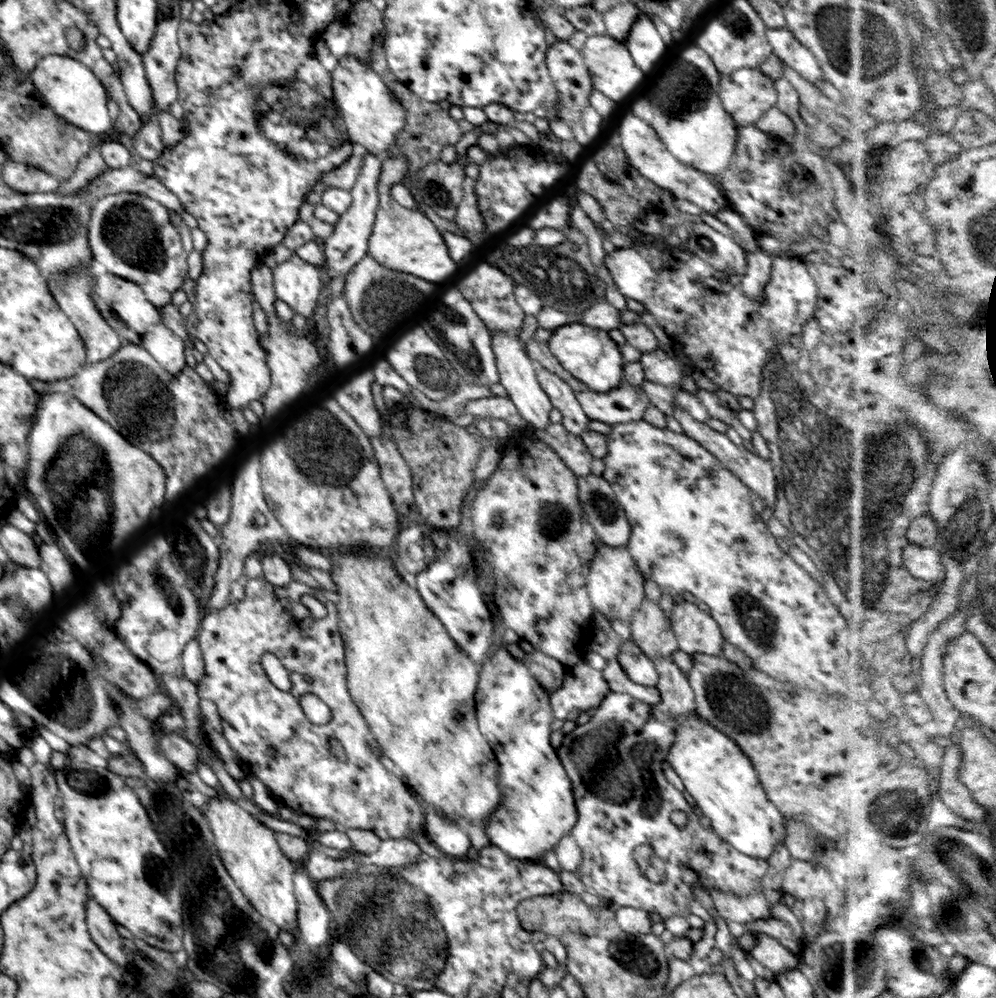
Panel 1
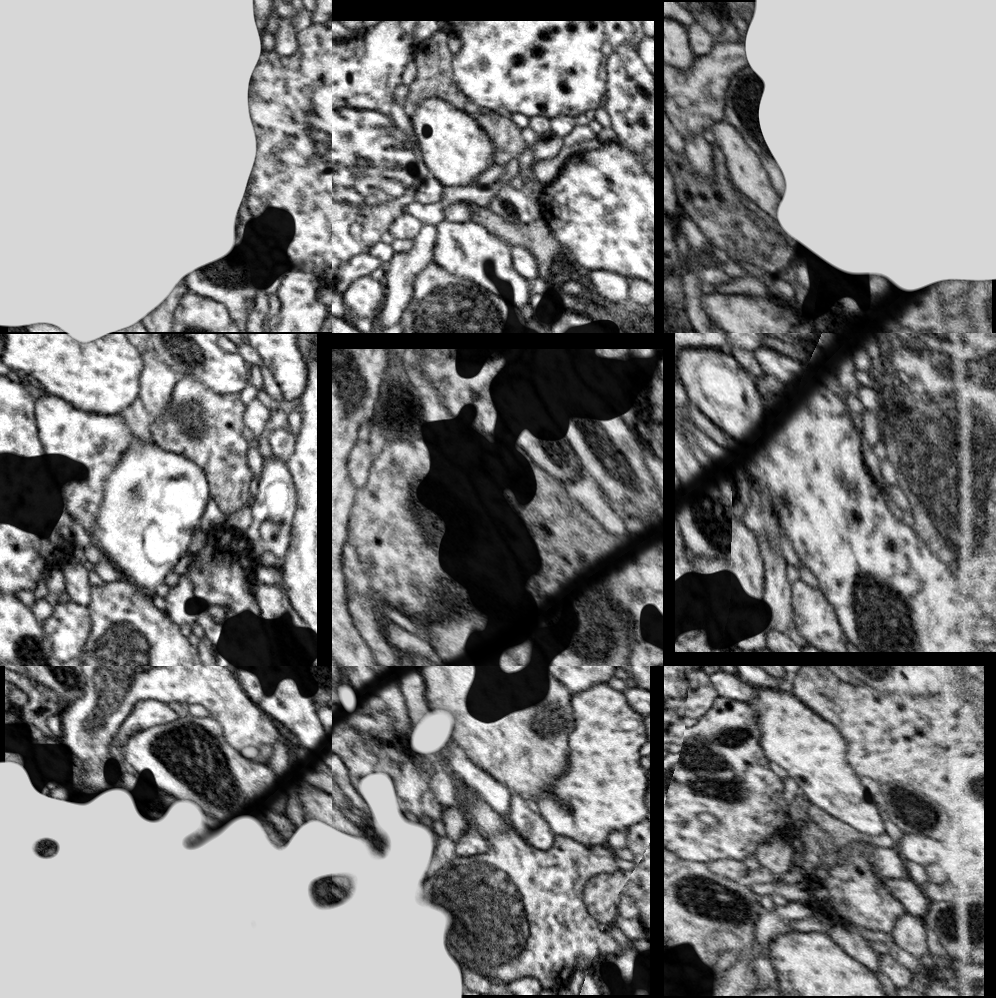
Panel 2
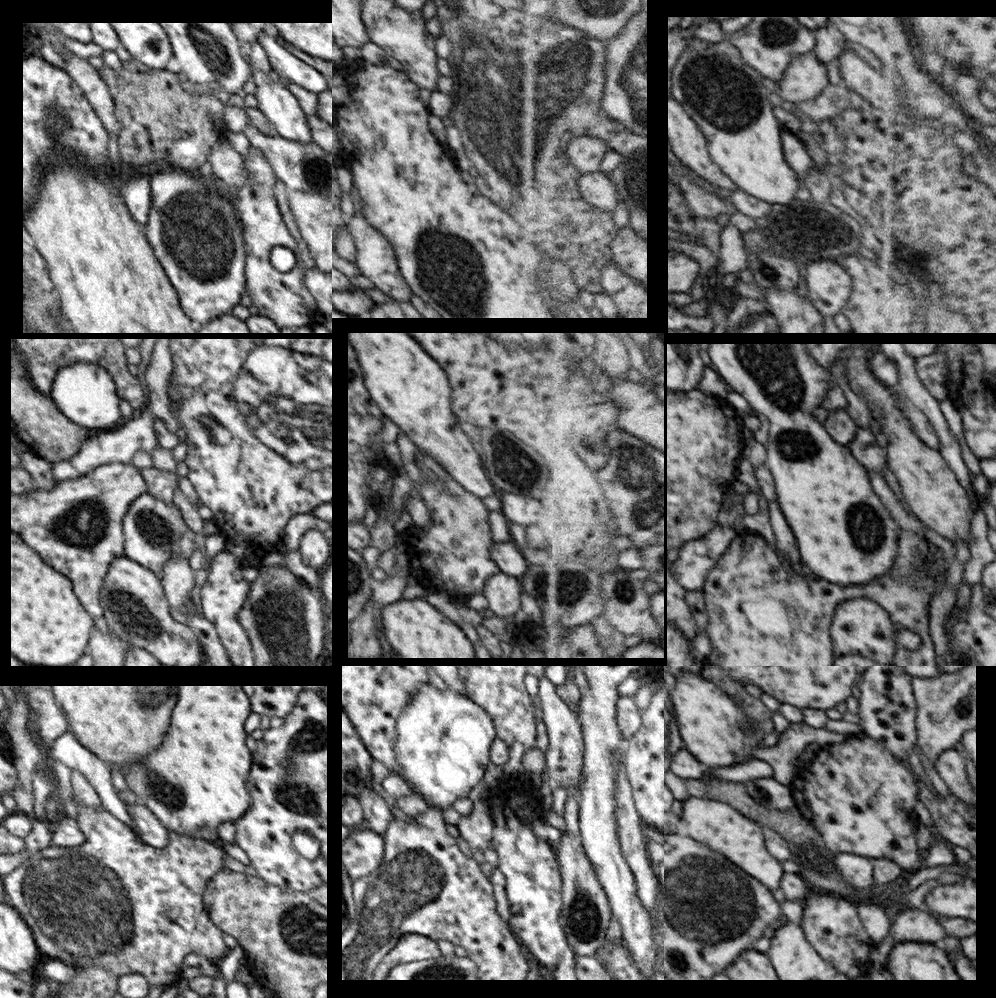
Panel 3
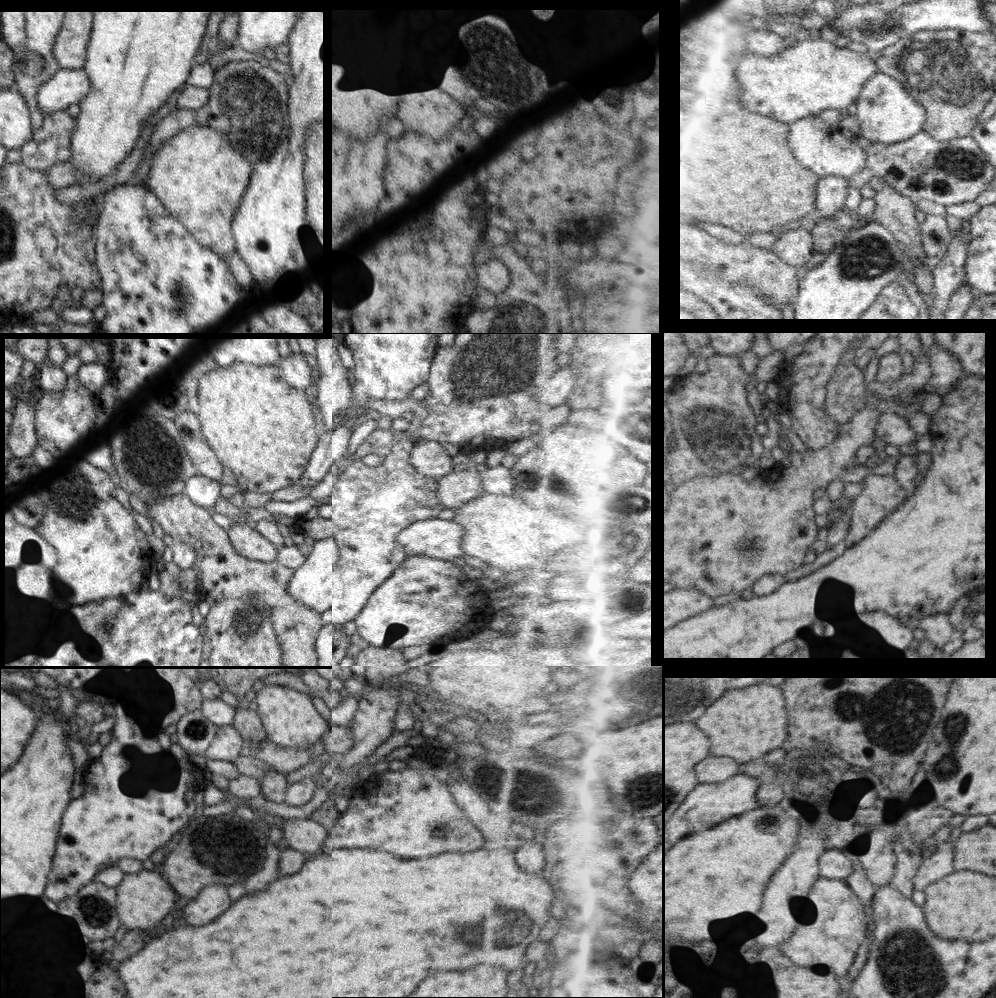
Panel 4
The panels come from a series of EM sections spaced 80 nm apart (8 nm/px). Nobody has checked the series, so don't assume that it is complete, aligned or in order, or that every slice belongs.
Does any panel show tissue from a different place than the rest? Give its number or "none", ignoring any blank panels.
4

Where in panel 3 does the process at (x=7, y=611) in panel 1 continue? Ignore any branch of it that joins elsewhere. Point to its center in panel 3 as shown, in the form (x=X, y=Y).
(x=361, y=853)

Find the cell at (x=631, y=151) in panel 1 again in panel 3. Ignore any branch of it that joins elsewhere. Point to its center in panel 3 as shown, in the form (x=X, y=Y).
(x=688, y=142)

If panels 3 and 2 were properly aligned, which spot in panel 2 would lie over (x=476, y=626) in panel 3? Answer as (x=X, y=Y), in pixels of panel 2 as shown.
(x=886, y=964)

